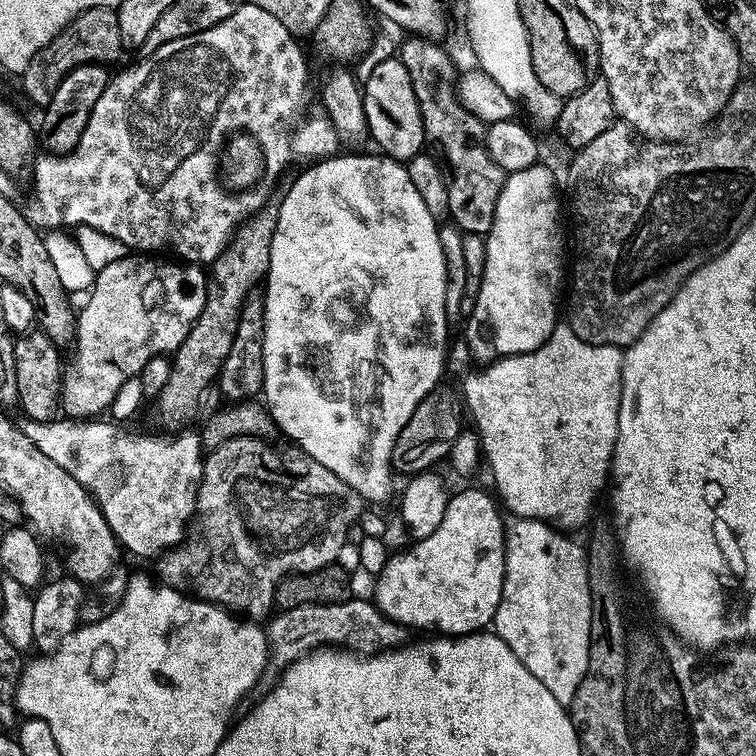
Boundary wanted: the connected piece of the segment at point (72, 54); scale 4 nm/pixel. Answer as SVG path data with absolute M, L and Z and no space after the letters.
M91 8L80 12L50 43L42 46L34 58L30 58L30 66L22 73L24 92L32 104L46 106L50 98L54 98L54 90L58 90L58 82L83 64L98 64L116 60L120 52L125 51L122 42L122 30L118 30L118 18L115 8Z

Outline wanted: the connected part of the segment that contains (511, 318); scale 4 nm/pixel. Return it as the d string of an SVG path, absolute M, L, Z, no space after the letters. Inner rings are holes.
M537 162L534 166L530 166L526 170L518 170L517 172L507 173L507 180L502 186L501 196L498 198L497 208L494 210L493 226L486 235L486 270L482 274L482 286L478 290L478 302L474 306L469 322L478 328L483 327L494 332L499 338L512 336L511 343L513 345L521 345L523 351L533 352L538 346L542 346L546 342L546 338L550 338L550 334L555 330L558 323L556 317L556 299L561 299L562 284L560 288L560 279L566 276L566 252L564 256L564 240L566 244L566 236L560 233L560 200L556 197L556 180L552 177L550 169L544 165L544 162Z

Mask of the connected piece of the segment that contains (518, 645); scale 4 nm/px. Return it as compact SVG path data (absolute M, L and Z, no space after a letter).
M512 518L504 530L504 581L502 598L498 602L494 631L510 646L520 664L554 694L559 704L571 705L574 694L588 669L592 641L592 595L588 581L588 561L583 547L571 540L571 535L557 530L543 520Z

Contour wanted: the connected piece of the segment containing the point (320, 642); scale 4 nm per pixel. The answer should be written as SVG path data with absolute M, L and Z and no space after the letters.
M349 598L337 604L293 603L292 608L286 609L285 612L277 611L266 624L271 667L276 667L276 670L286 669L294 661L329 646L368 657L379 656L381 652L391 652L409 643L409 629L388 619L371 599L356 599Z

